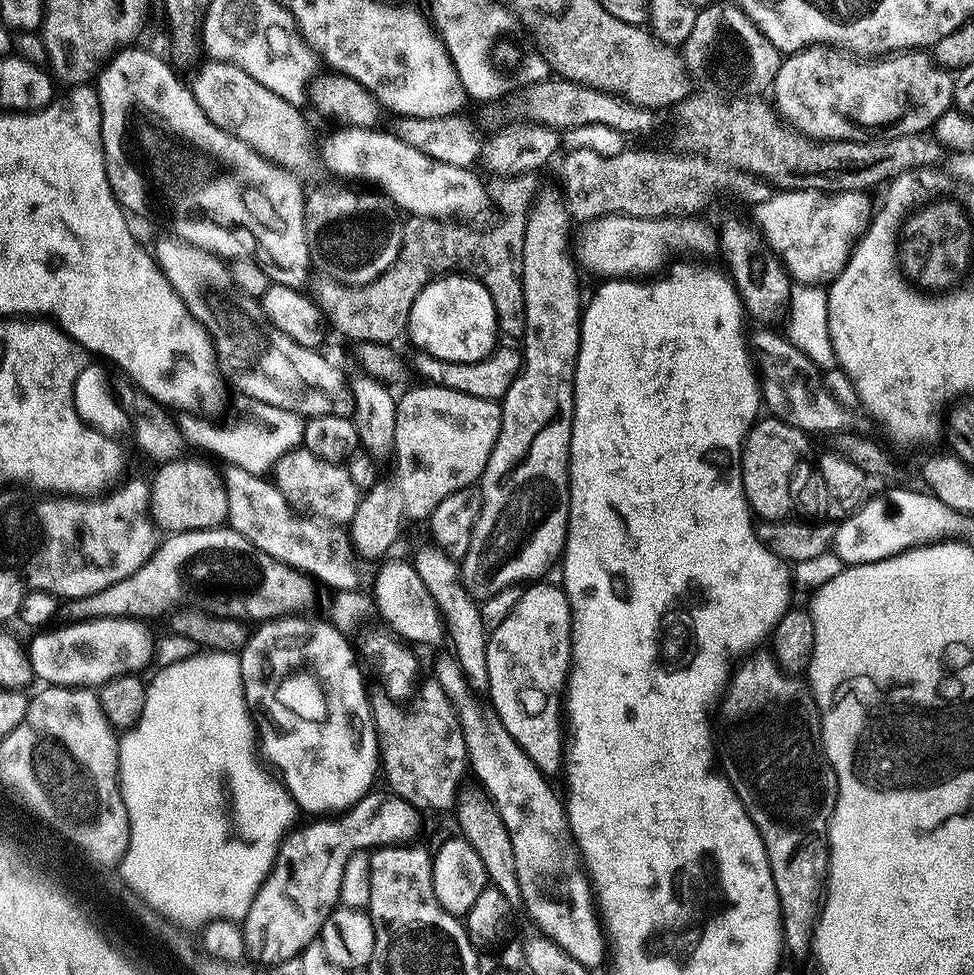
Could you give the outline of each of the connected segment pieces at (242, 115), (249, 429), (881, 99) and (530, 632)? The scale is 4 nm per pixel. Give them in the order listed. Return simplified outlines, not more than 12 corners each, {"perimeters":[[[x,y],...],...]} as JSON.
{"perimeters":[[[208,62],[190,87],[206,118],[301,174],[318,156],[295,104]],[[268,408],[223,428],[181,412],[185,441],[227,465],[271,473],[304,442],[305,417]],[[924,50],[780,61],[771,99],[811,140],[924,134],[954,76]],[[531,585],[487,637],[486,696],[535,764],[562,752],[563,587]]]}

